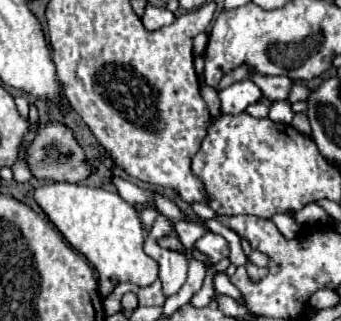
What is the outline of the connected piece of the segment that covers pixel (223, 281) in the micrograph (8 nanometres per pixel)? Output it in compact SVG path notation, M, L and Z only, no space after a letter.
M219 273L217 277L213 277L213 287L215 287L215 293L225 293L229 297L237 297L237 301L241 301L241 305L245 305L245 299L241 297L241 291L229 281L229 277L225 273Z

